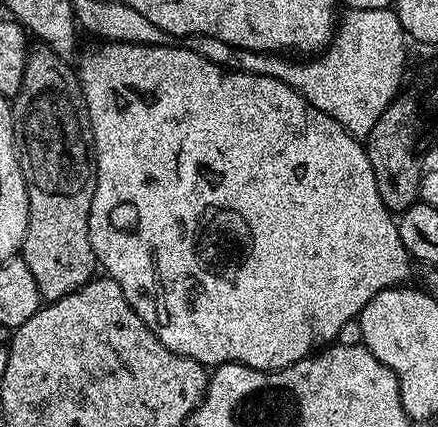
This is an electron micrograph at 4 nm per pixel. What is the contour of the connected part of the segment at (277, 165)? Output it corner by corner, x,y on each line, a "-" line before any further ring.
103,42
95,46
99,48
91,48
87,53
84,51
78,57
77,75
79,85
83,91
83,100
87,103
87,113
91,119
91,133
95,139
95,177
97,178
97,186
95,187
93,206
89,214
91,249
95,252
98,267
111,279
115,280
117,286
121,286
129,306
133,306
133,310
137,310
137,314
145,322
145,326
149,326
149,330
153,330
153,334
157,334
159,341
165,346
169,346
169,350
193,358
197,363
204,366
244,364
262,372
276,372
279,368
288,368
291,364
296,364
299,360
312,355
316,350
330,345
336,339
345,322
356,319
359,313
362,312
363,307
374,296
381,294
381,290
394,288
410,281
407,279
410,278
411,267
413,267
411,255
405,250
405,246
399,237
399,226
396,217
385,206
385,202
381,202
381,194
377,190
377,178
373,174
373,166
367,157
367,149
356,137
345,131
336,120
329,118
329,114
317,110
305,98
301,98
301,94
297,94
297,90
293,90
285,82
281,82
277,78
258,76
257,74
249,74
238,70
228,70
221,64
209,62
209,58
201,58
201,54
197,54
185,46
170,48
169,44
167,42
162,44
108,44

